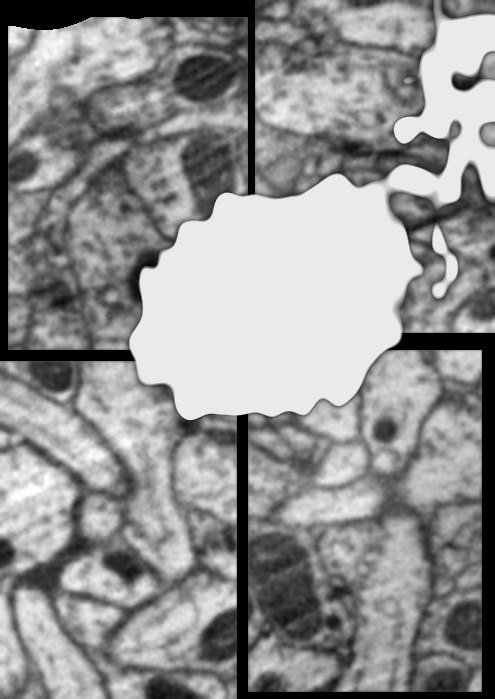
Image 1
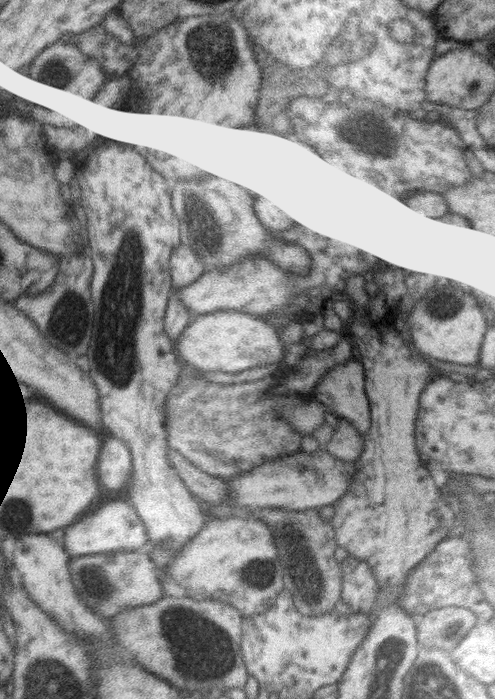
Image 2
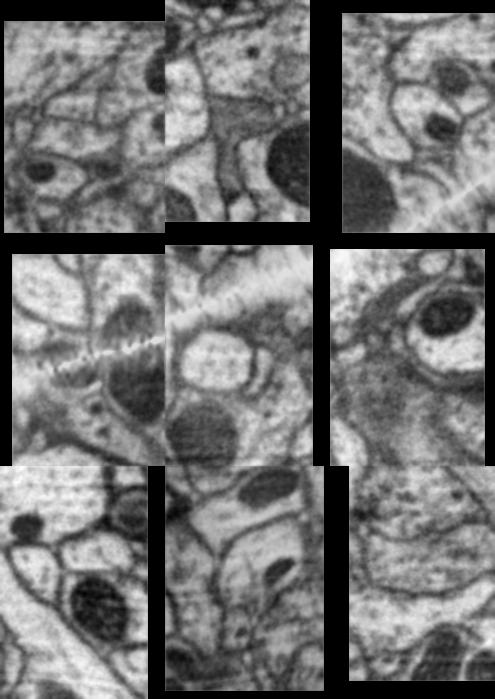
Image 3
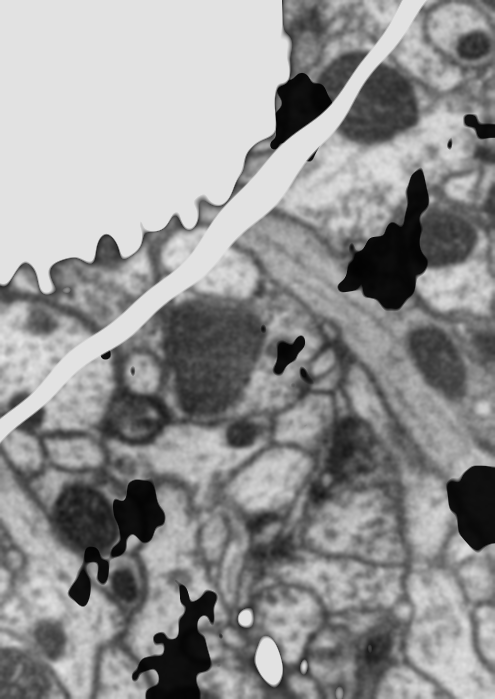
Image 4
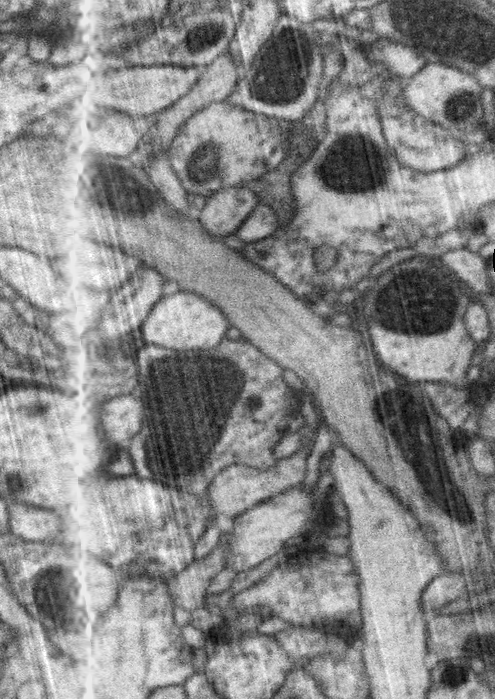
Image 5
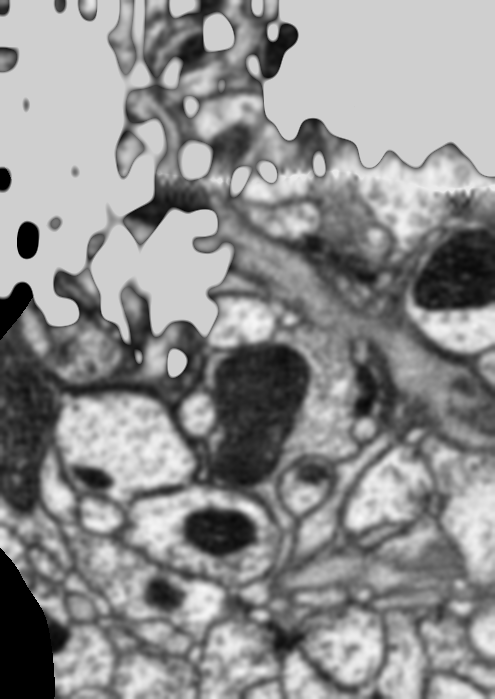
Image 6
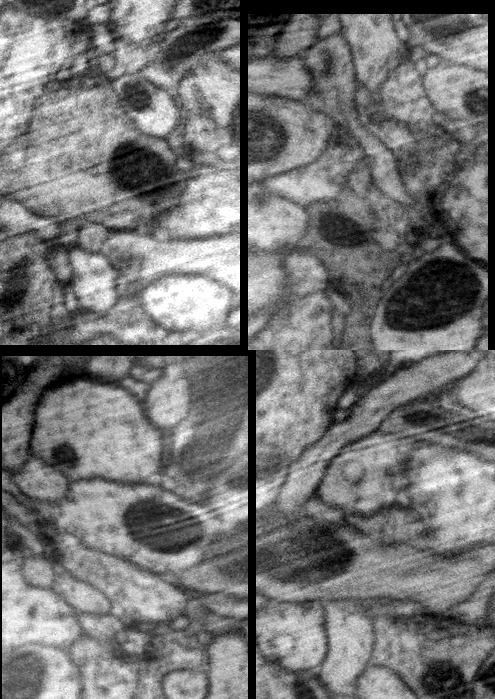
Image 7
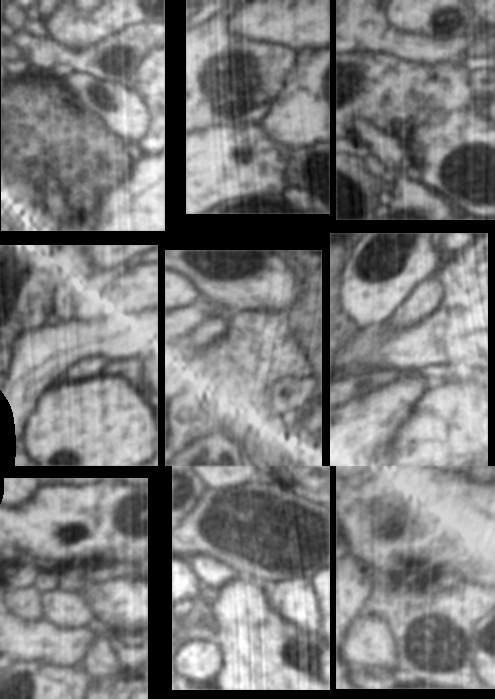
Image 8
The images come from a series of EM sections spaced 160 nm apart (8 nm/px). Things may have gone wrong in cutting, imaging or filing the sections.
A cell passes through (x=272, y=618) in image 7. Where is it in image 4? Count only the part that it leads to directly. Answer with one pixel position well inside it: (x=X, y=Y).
(x=280, y=620)

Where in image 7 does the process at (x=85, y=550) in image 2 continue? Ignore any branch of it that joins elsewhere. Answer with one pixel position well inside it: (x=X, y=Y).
(x=40, y=482)

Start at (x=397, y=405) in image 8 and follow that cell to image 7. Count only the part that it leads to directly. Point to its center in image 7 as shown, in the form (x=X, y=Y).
(x=365, y=475)

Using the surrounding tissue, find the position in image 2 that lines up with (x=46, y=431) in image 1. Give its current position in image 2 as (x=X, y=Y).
(x=68, y=392)

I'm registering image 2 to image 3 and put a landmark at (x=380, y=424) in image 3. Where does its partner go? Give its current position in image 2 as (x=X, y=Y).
(x=387, y=405)

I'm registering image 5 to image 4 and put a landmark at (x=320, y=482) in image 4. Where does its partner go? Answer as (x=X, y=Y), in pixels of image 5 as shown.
(x=293, y=546)

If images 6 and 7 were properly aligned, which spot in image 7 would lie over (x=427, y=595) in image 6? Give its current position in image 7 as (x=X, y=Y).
(x=378, y=600)

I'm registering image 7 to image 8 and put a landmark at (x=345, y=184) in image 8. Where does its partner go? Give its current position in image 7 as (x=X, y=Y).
(x=372, y=241)

